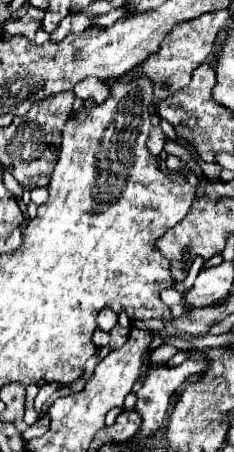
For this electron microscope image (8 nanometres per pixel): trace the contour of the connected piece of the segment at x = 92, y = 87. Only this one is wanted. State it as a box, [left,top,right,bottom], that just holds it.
[74,78,108,100]

